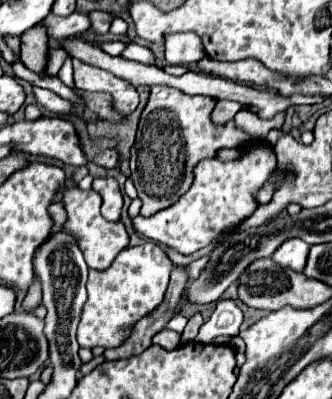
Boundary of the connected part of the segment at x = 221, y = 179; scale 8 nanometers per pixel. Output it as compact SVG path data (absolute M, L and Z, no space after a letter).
M251 146L243 158L231 162L221 162L215 158L203 160L195 166L193 186L179 198L179 202L149 218L143 216L133 218L133 228L147 240L169 246L185 256L193 254L211 244L211 240L217 238L221 230L251 216L257 210L255 194L263 186L263 182L271 176L275 166L277 166L275 152L265 146Z

